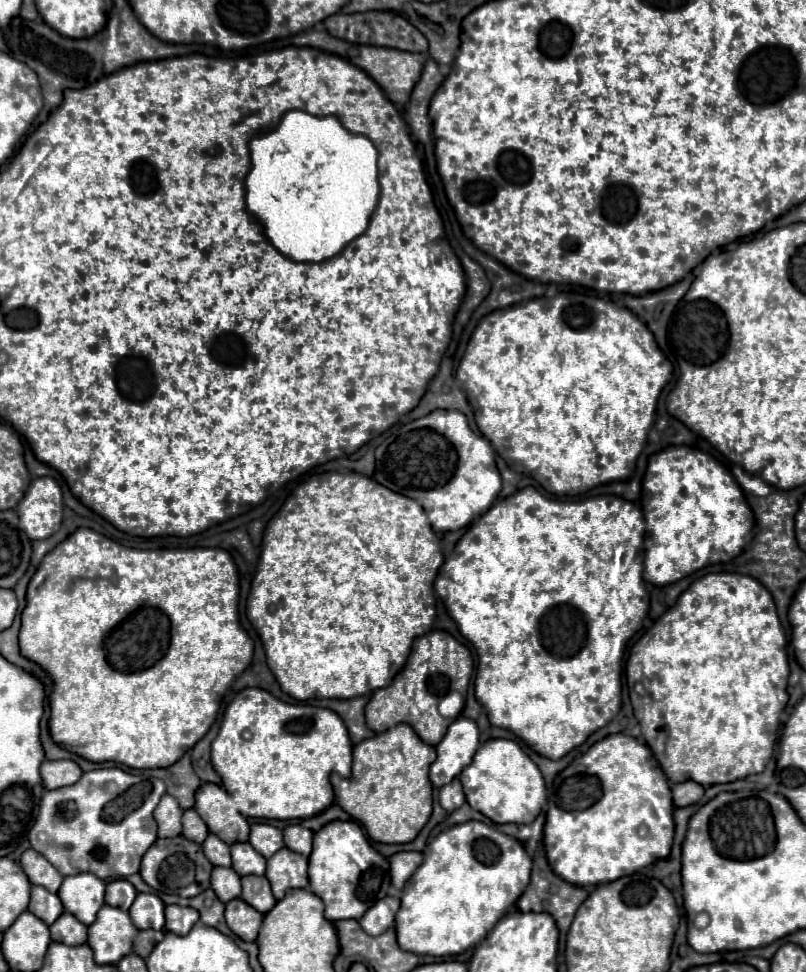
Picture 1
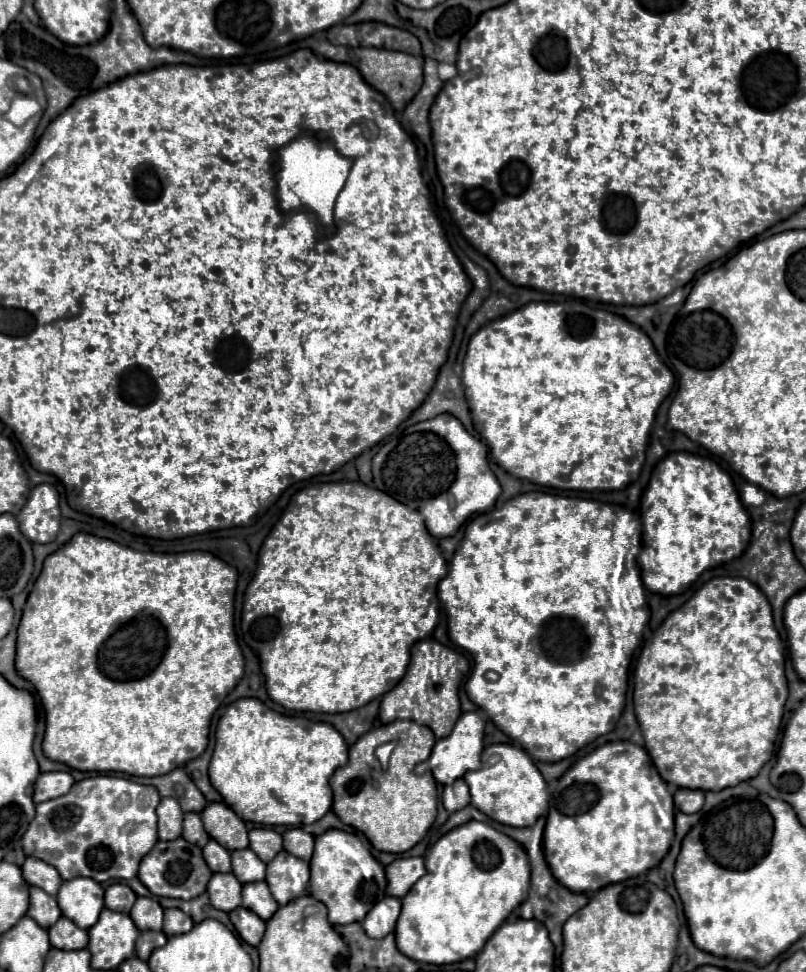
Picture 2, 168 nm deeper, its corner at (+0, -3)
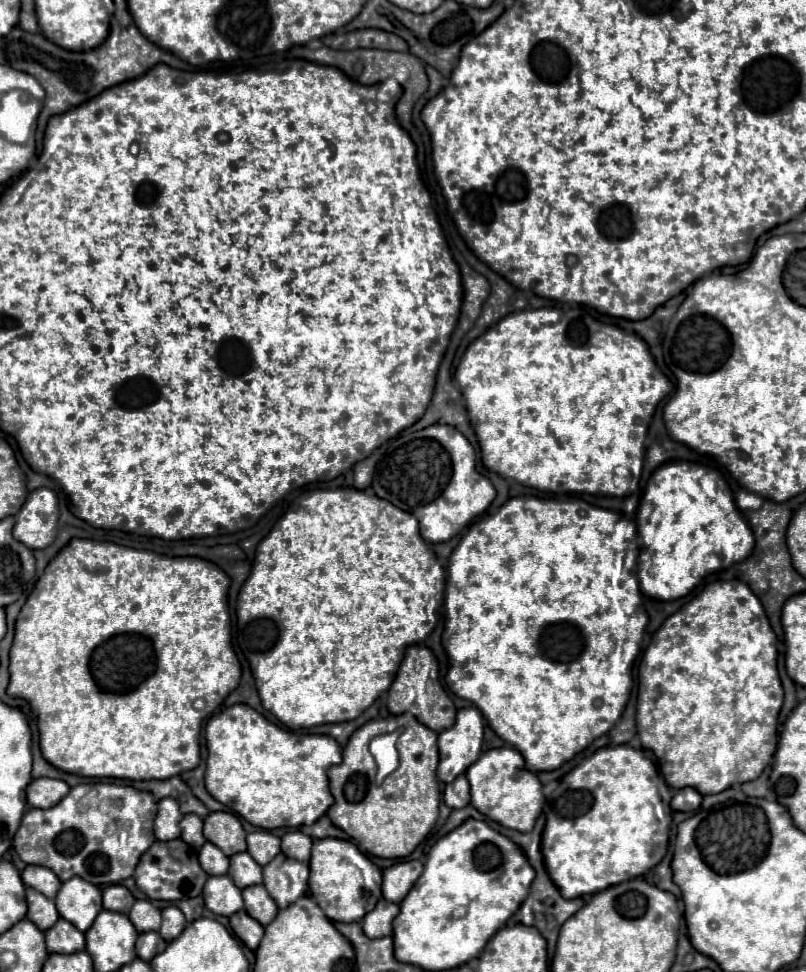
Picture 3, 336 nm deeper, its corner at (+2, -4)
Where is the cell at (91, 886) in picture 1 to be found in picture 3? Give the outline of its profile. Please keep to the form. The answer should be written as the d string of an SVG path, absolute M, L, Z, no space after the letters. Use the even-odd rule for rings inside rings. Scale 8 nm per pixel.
M73 876L61 884L55 896L55 906L61 918L69 920L77 930L85 932L93 924L95 916L103 910L101 890L91 882Z

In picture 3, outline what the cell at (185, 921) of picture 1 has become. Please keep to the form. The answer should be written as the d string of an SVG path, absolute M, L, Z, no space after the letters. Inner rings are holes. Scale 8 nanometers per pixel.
M167 906L163 910L163 924L159 928L159 934L165 942L171 942L173 938L177 938L185 926L187 926L187 920L177 906Z

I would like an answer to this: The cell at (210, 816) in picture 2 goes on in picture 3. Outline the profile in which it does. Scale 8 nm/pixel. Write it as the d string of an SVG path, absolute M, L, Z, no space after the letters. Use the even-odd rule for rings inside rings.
M211 812L205 820L203 834L209 842L221 848L227 856L243 852L245 846L245 830L239 818L231 812Z

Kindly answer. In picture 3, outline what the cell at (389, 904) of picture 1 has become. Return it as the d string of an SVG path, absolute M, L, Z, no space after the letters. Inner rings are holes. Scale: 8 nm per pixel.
M383 900L377 902L377 906L365 914L363 918L363 930L367 938L383 938L383 936L391 936L393 932L393 920L399 914L399 904Z

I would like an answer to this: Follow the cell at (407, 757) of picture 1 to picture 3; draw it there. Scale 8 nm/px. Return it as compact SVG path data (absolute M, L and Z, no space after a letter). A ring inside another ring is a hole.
M413 714L367 722L353 732L347 746L343 748L343 762L329 768L329 788L335 802L329 808L327 816L337 828L351 836L363 852L379 858L409 856L431 832L439 816L439 782L435 776L437 760L437 732L417 722ZM397 728L403 728L397 742L399 768L379 786L375 784L369 742L375 736L395 732Z

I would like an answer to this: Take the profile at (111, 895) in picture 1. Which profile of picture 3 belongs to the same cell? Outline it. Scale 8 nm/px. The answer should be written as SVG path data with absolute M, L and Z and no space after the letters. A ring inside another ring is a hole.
M113 884L113 886L107 886L103 890L103 908L105 910L111 910L111 912L121 912L121 914L127 914L133 906L135 898L131 896L131 892L121 886L121 884Z

